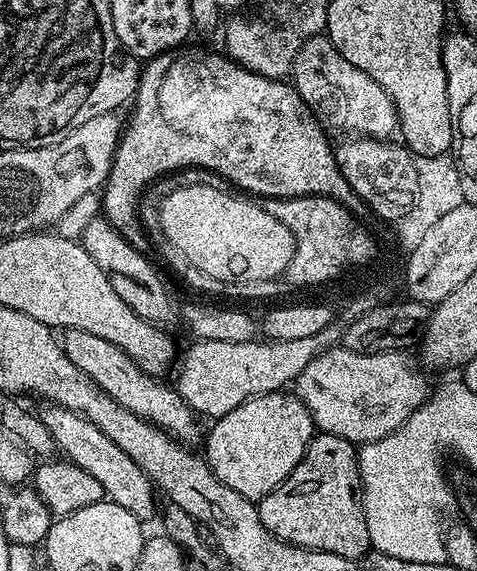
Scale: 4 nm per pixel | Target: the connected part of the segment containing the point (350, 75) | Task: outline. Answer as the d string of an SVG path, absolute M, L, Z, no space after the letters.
M326 34L315 35L301 45L291 66L289 79L324 131L344 131L347 137L385 140L390 140L396 134L399 118L389 93L385 93L385 89L381 89L381 85L377 85L369 73L345 61Z

